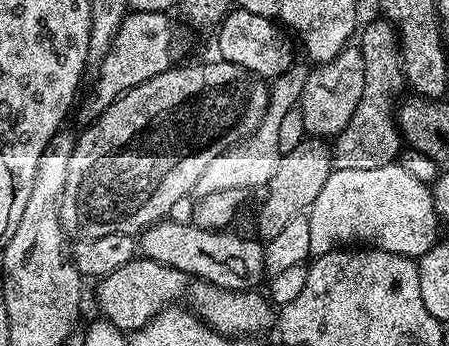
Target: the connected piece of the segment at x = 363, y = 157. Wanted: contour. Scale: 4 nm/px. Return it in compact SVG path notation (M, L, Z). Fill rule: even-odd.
M385 19L370 21L361 26L356 47L362 53L364 67L364 95L348 119L348 127L340 131L332 141L332 165L334 169L352 168L371 170L395 164L404 148L404 138L398 132L396 113L390 109L390 100L404 89L402 75L402 50L398 48L398 32L394 24ZM366 25L366 26L365 26ZM362 33L362 38L361 37ZM359 40L359 41L358 41Z

